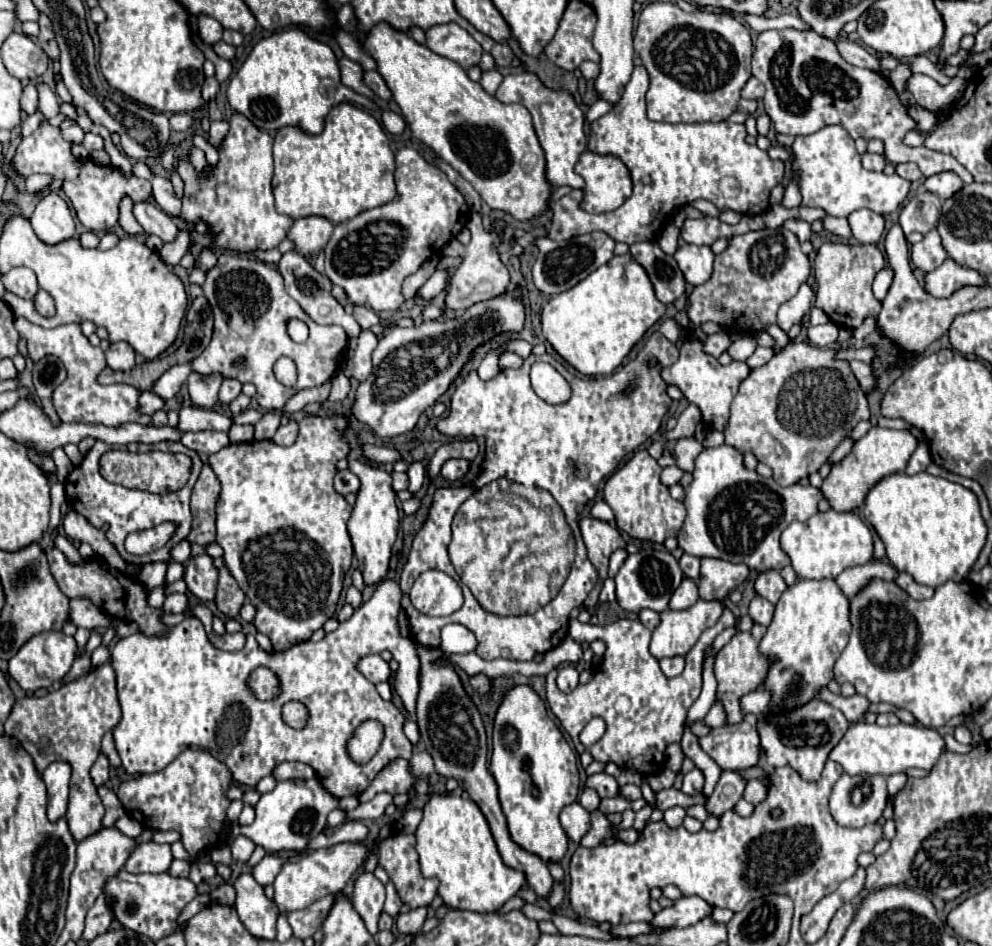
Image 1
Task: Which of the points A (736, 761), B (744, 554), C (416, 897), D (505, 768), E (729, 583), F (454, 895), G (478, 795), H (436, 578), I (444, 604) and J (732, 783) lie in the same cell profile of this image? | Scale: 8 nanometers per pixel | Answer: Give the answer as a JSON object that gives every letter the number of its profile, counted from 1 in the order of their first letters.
{"A":1,"B":2,"C":3,"D":4,"E":5,"F":6,"G":7,"H":8,"I":8,"J":9}

